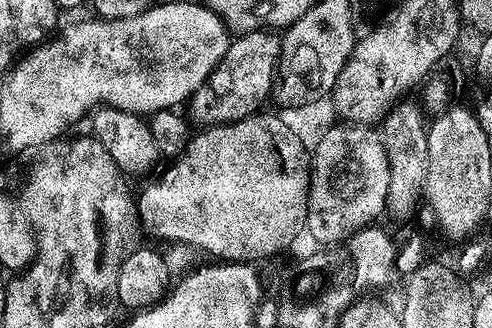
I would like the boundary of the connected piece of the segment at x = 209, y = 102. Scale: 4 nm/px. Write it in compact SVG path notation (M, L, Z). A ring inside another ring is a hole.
M266 29L231 38L223 59L188 100L191 117L202 123L198 125L219 127L221 123L235 123L255 114L261 108L258 106L271 98L279 46L279 36Z

